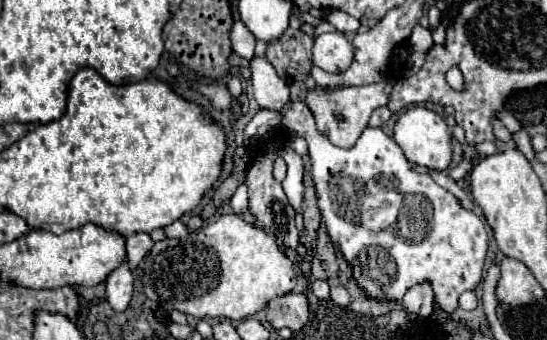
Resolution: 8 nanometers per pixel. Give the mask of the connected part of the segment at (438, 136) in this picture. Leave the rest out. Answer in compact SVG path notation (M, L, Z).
M409 108L405 114L399 116L395 124L395 142L401 146L403 154L409 162L425 166L429 170L447 170L451 162L451 134L445 120L427 108Z

